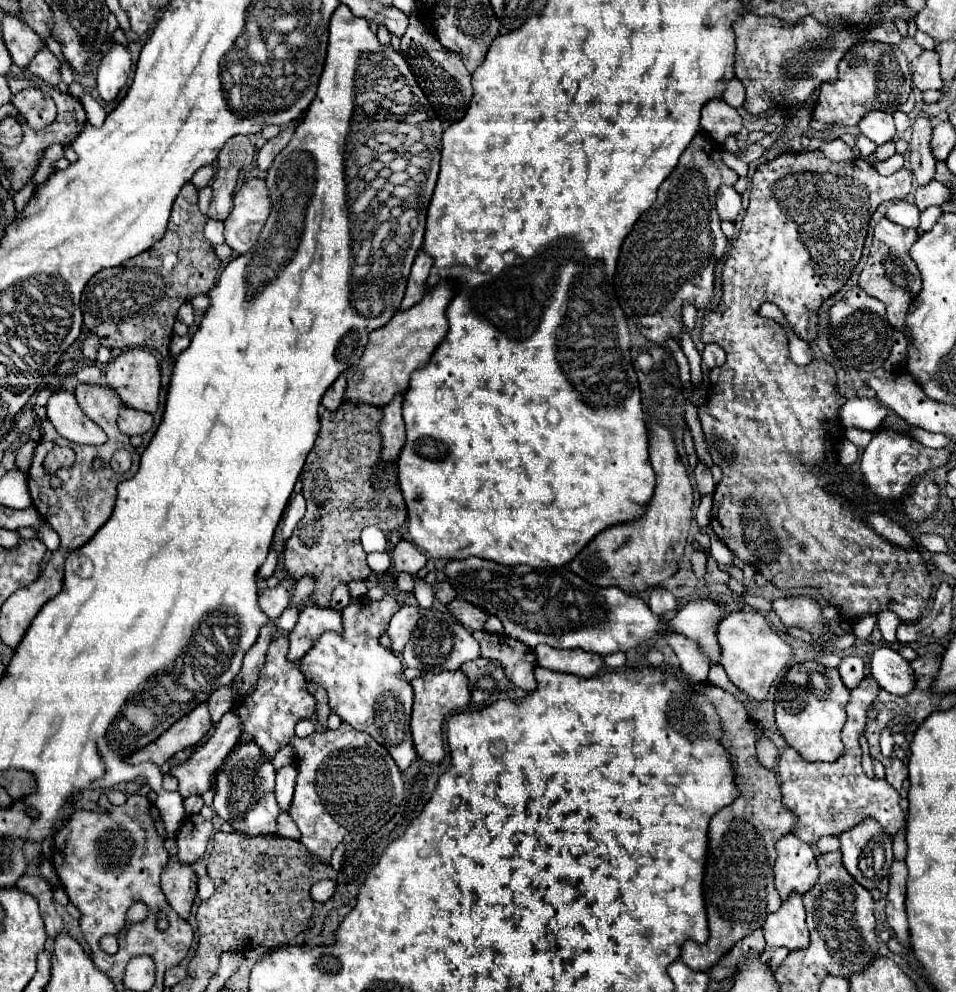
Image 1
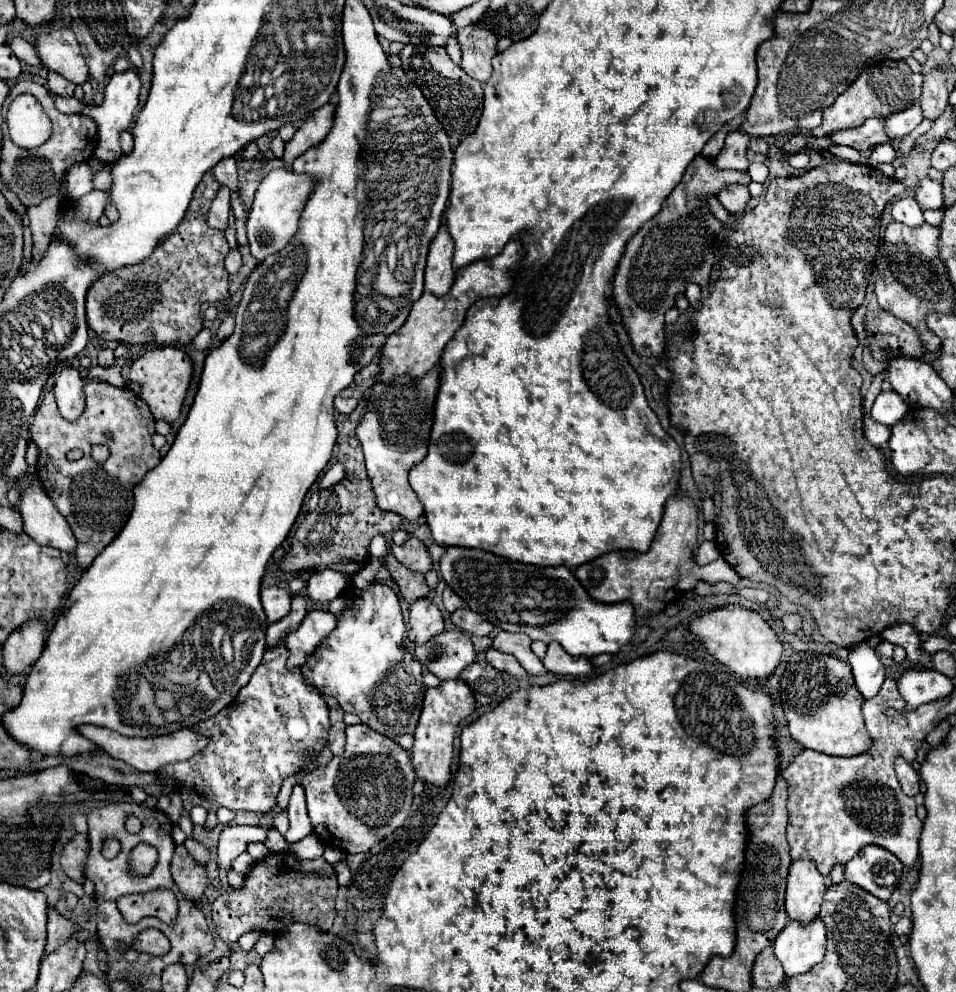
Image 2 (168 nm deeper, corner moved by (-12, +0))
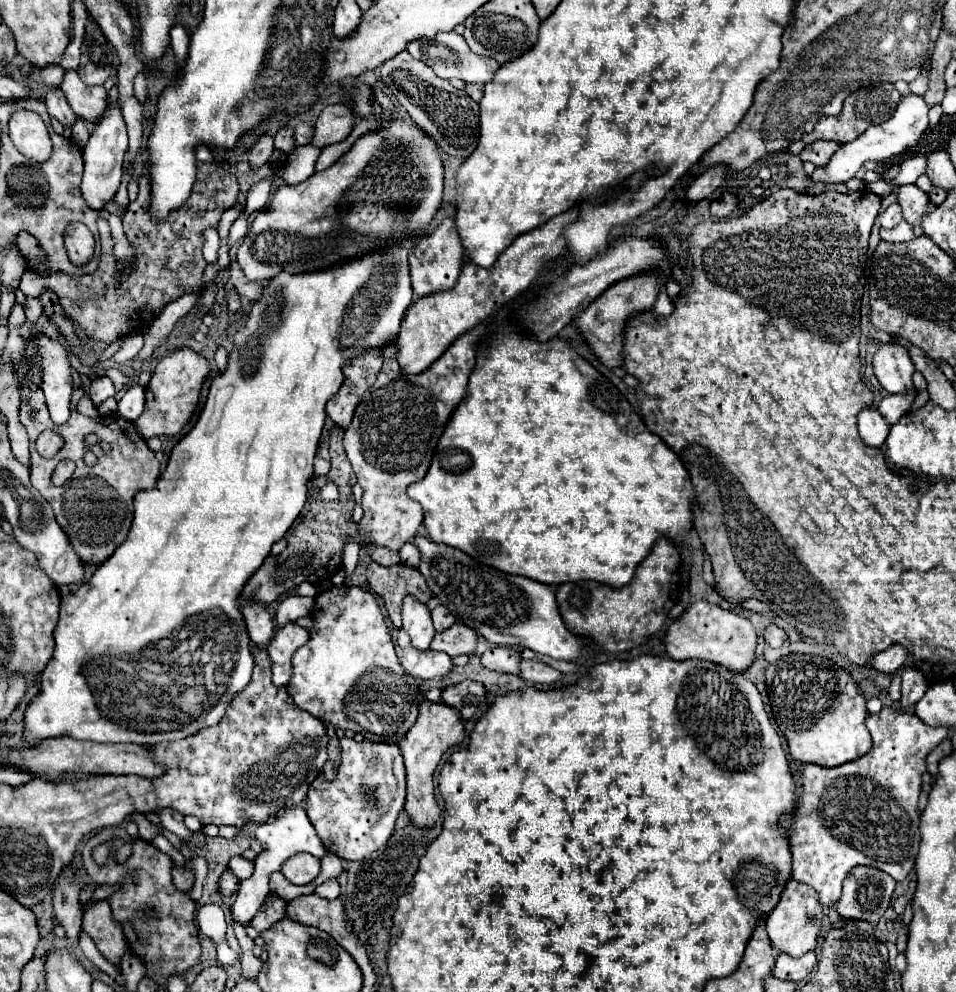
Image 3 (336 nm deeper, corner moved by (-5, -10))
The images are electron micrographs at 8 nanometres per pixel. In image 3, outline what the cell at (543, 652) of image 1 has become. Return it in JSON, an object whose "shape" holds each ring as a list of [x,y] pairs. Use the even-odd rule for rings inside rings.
{"shape":[[[522,660],[520,668],[522,668],[522,678],[526,682],[540,684],[540,686],[552,686],[562,678],[562,672],[550,668],[540,660]]]}

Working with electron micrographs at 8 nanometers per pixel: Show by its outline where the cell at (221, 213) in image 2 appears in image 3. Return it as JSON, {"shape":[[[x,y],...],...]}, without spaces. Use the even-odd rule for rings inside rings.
{"shape":[[[206,228],[206,230],[202,232],[202,236],[204,236],[204,248],[202,248],[202,252],[204,252],[206,262],[216,262],[218,246],[220,246],[220,240],[218,240],[218,232],[216,232],[216,228]]]}

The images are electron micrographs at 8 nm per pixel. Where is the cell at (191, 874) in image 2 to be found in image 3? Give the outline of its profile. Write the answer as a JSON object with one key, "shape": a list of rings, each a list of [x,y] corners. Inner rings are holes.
{"shape":[[[174,866],[172,868],[172,882],[176,886],[176,890],[180,892],[190,892],[192,886],[194,886],[194,876],[188,868],[184,866]]]}

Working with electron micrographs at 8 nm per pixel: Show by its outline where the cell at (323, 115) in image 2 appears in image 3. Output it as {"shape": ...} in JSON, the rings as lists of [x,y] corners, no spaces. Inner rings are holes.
{"shape":[[[348,104],[326,106],[314,124],[314,136],[310,144],[316,148],[324,148],[342,142],[350,134],[352,126],[354,126],[354,114]]]}

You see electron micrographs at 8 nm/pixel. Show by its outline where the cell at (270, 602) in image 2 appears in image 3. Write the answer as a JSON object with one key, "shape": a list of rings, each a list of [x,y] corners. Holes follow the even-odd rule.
{"shape":[[[254,602],[246,608],[242,608],[242,614],[246,618],[246,626],[248,626],[248,634],[252,638],[254,644],[268,644],[274,636],[274,618],[272,614],[266,610],[266,606],[262,602]]]}

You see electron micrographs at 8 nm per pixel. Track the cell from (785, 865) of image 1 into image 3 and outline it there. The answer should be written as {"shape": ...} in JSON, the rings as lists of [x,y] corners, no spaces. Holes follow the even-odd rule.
{"shape":[[[788,880],[778,904],[774,906],[774,910],[766,920],[766,932],[776,950],[786,952],[790,956],[802,956],[818,946],[818,936],[822,934],[822,926],[820,926],[822,918],[824,912],[818,902],[818,896],[814,894],[814,888],[796,880]]]}

